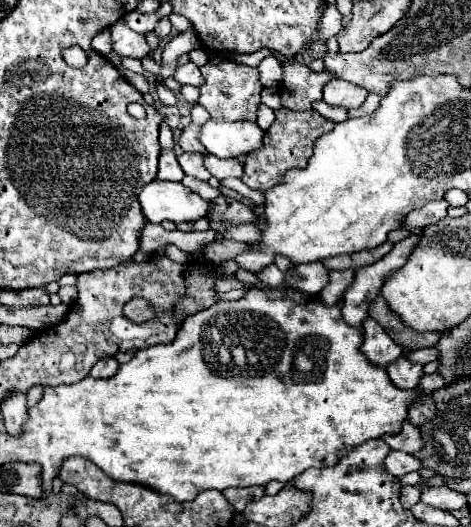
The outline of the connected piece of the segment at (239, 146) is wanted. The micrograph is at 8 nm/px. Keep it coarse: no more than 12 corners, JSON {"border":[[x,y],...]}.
{"border":[[208,119],[198,139],[216,157],[262,145],[256,123]]}

